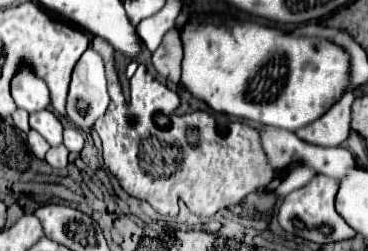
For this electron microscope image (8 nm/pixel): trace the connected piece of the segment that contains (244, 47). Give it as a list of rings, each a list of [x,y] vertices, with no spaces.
[[[208,20],[208,24],[200,24],[200,28],[194,28],[192,32],[182,32],[180,38],[184,44],[182,84],[212,110],[228,116],[296,132],[318,120],[336,100],[342,98],[344,88],[348,86],[348,56],[344,56],[342,48],[336,48],[326,40],[292,38],[276,28],[256,22],[220,20]]]

